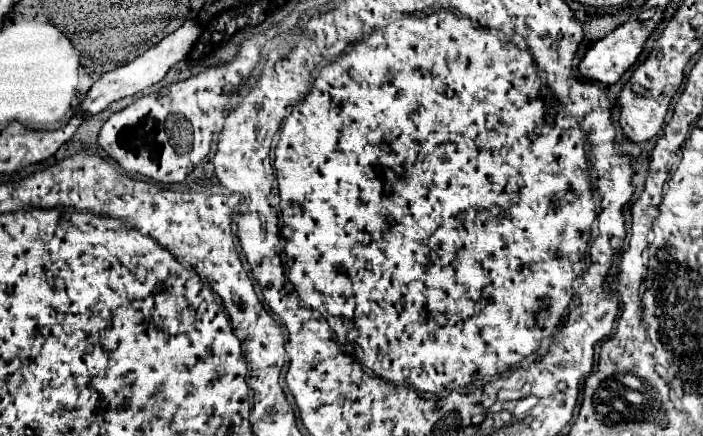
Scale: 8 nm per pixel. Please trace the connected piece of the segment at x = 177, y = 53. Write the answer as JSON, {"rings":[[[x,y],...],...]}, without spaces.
{"rings":[[[186,21],[180,29],[176,29],[176,31],[170,33],[168,37],[164,37],[158,45],[150,47],[144,55],[136,57],[134,61],[130,61],[130,63],[126,63],[126,65],[122,65],[122,67],[118,67],[118,69],[114,69],[114,71],[104,73],[104,75],[92,85],[92,89],[88,91],[88,95],[80,101],[78,113],[82,113],[84,117],[96,115],[96,113],[104,111],[110,103],[114,103],[114,101],[118,101],[118,99],[122,99],[122,97],[132,97],[132,95],[136,95],[136,93],[140,93],[140,91],[144,91],[144,89],[148,89],[148,87],[160,83],[172,65],[176,65],[178,61],[184,61],[184,59],[188,57],[188,53],[190,53],[190,49],[194,47],[198,35],[200,35],[200,25],[198,25],[196,21]]]}

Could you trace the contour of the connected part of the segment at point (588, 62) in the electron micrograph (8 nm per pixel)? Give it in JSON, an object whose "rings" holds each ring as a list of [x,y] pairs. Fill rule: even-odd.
{"rings":[[[632,19],[632,21],[626,21],[622,23],[620,27],[616,27],[612,33],[608,33],[606,37],[602,37],[600,41],[592,43],[584,55],[584,59],[580,61],[580,73],[582,77],[586,79],[592,79],[592,81],[598,81],[602,85],[612,85],[616,83],[624,73],[626,69],[638,59],[638,55],[642,53],[642,47],[644,47],[644,41],[646,37],[652,33],[654,25],[650,25],[650,21],[644,21],[644,19]]]}

